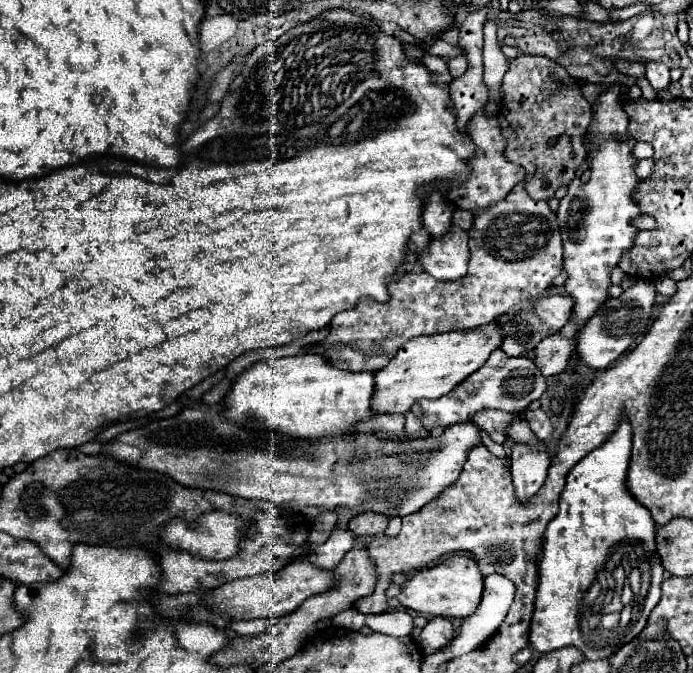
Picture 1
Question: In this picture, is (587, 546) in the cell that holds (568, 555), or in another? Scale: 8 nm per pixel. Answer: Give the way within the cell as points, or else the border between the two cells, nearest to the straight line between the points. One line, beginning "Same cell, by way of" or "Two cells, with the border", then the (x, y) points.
Same cell, by way of (573, 548)

